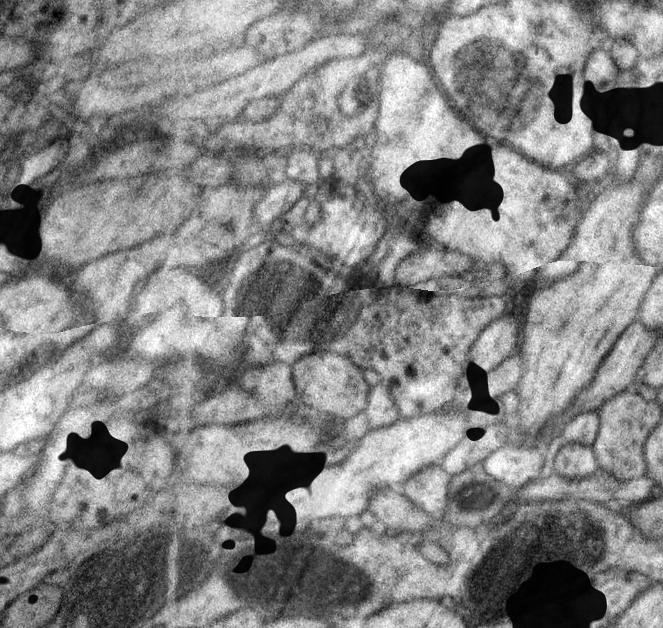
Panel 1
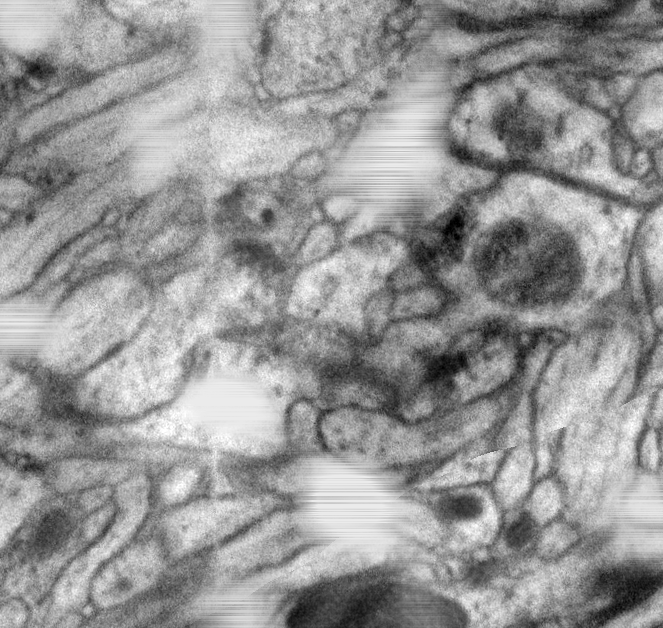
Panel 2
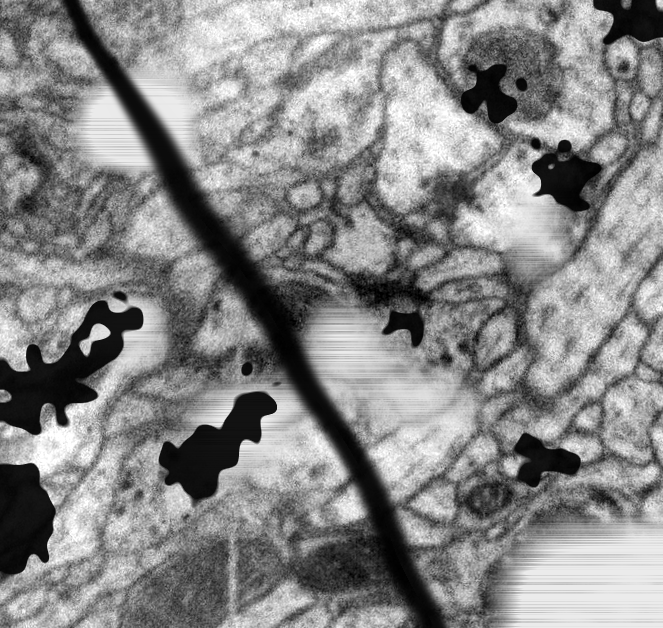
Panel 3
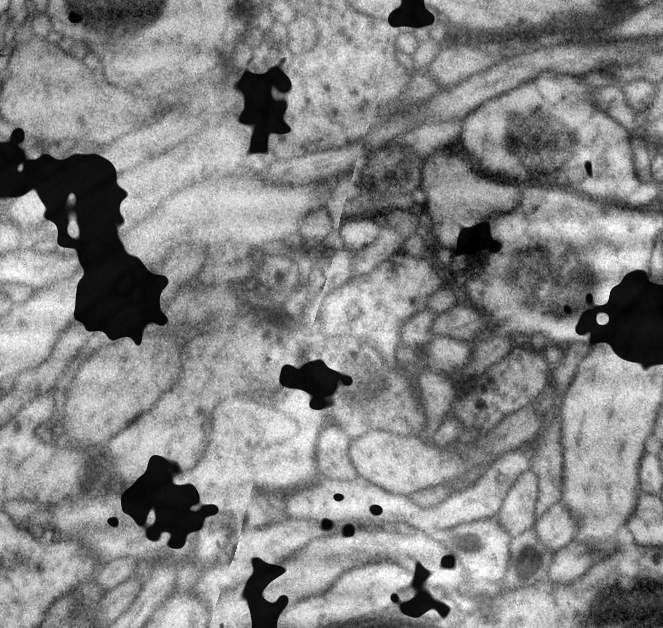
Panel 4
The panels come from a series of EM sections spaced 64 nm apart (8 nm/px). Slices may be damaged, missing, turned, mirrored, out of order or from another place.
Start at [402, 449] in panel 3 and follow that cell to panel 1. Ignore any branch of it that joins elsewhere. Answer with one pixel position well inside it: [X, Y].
[388, 458]

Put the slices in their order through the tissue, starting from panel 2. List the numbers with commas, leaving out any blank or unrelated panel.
2, 4, 1, 3

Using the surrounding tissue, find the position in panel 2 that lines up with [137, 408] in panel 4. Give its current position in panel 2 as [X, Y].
[118, 340]

